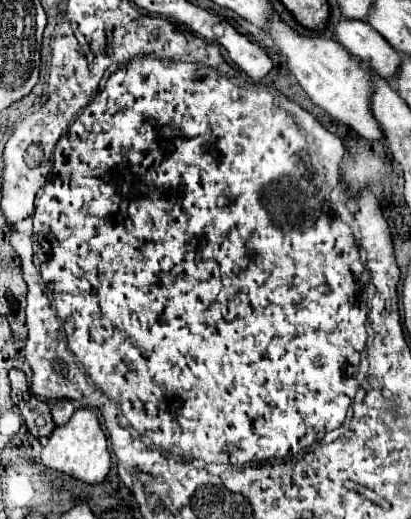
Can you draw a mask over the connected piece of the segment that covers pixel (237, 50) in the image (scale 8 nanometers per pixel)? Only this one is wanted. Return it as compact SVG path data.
M224 24L224 36L220 38L220 46L226 52L228 60L256 82L272 70L272 60L266 50L252 44L246 36L238 34L230 24Z

